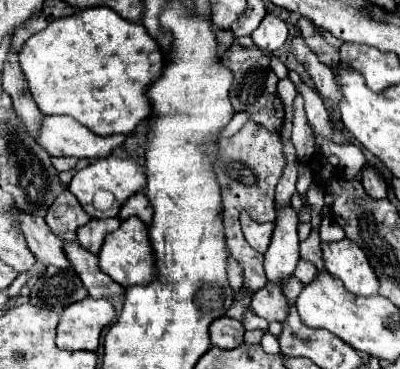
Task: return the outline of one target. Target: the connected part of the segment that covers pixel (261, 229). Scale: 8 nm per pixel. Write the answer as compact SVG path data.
M240 213L240 223L242 223L242 233L244 233L246 241L258 253L266 253L266 249L270 245L270 239L272 239L274 223L258 223L258 221L252 221L250 213Z

